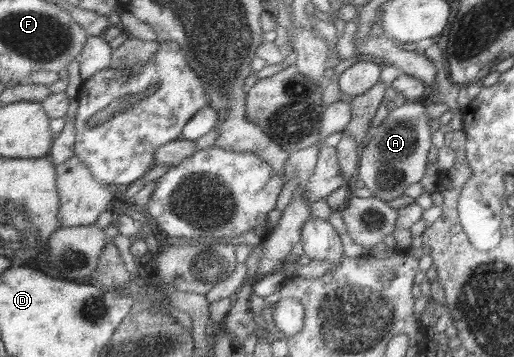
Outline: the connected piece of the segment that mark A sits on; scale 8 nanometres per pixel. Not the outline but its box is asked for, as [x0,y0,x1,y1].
[357,100,433,202]

